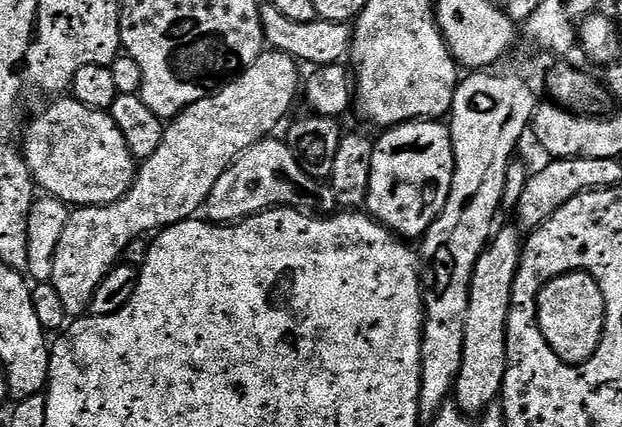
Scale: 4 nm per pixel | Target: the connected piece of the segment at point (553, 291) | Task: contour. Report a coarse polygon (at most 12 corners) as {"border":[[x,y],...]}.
{"border":[[586,271],[545,283],[543,339],[563,363],[593,356],[605,297]]}

